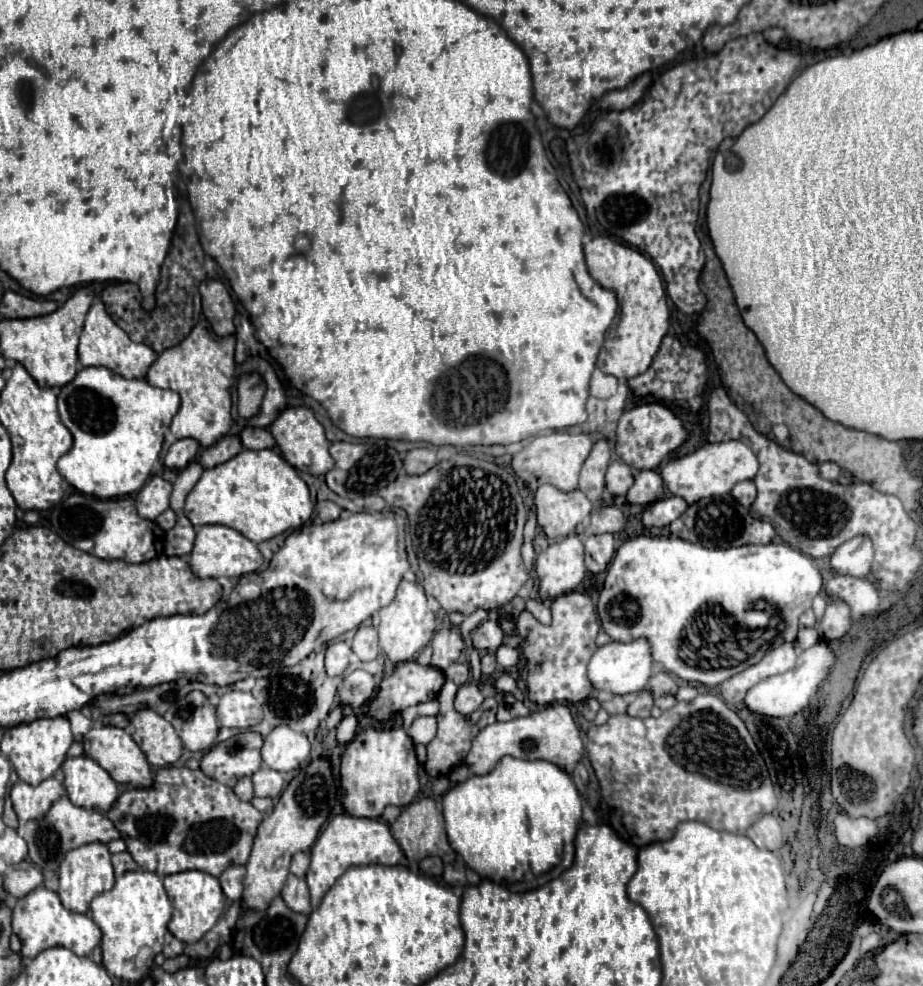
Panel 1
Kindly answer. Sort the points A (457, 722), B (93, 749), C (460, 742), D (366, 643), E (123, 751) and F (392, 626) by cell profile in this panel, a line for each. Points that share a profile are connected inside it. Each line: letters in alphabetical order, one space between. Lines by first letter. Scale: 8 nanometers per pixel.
A C
B E
D
F

